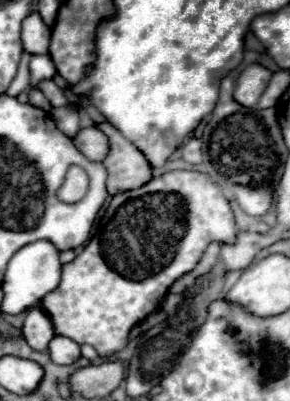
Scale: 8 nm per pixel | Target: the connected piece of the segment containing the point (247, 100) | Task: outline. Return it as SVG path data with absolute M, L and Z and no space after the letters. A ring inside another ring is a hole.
M253 63L249 65L237 79L233 99L243 107L255 107L259 97L263 95L267 83L271 79L271 71Z

